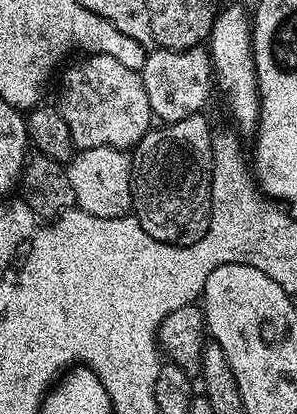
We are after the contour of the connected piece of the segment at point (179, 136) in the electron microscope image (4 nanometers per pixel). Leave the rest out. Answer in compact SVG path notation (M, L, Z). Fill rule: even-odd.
M204 113L192 114L178 122L158 125L158 130L157 127L150 128L131 150L132 213L147 236L160 242L169 242L172 246L192 246L205 235L209 227L213 126L205 117Z

